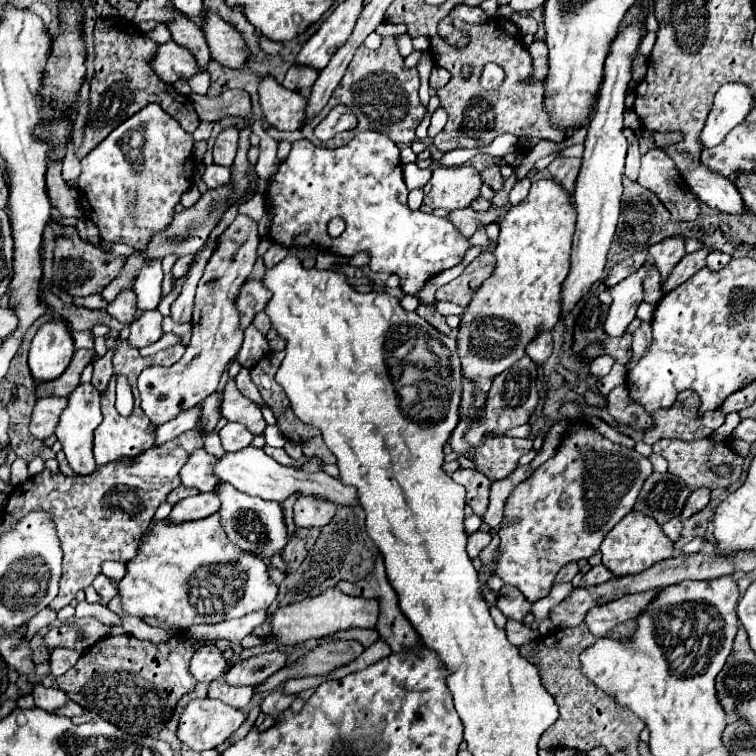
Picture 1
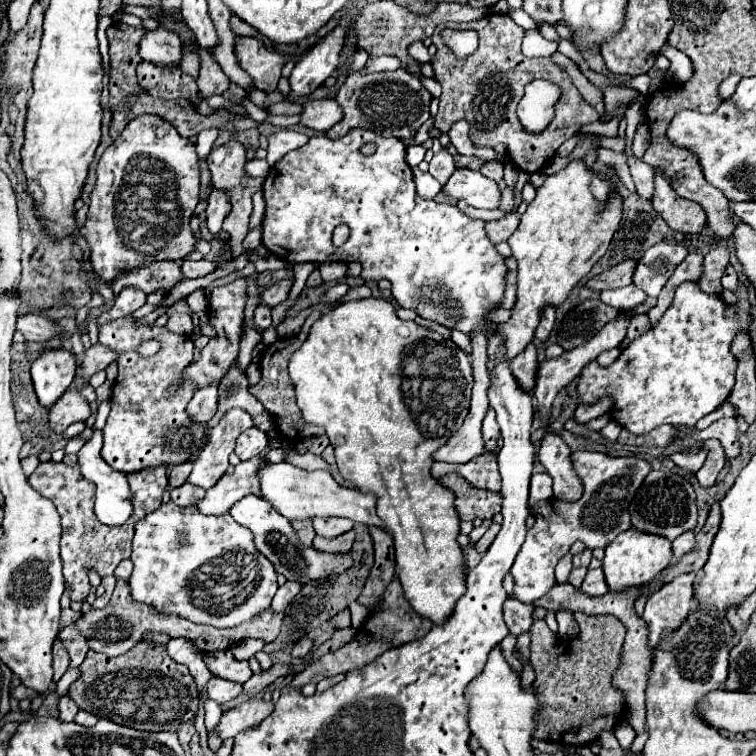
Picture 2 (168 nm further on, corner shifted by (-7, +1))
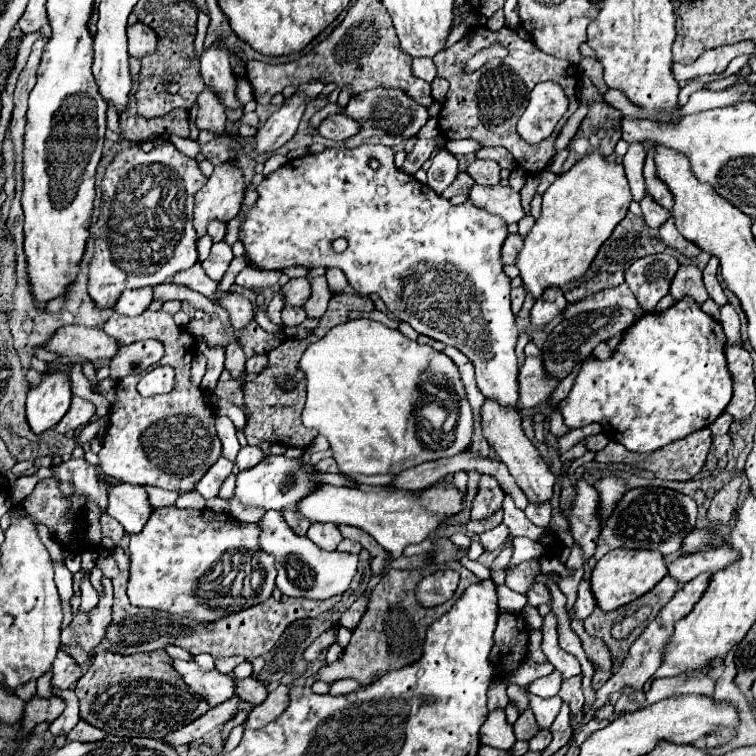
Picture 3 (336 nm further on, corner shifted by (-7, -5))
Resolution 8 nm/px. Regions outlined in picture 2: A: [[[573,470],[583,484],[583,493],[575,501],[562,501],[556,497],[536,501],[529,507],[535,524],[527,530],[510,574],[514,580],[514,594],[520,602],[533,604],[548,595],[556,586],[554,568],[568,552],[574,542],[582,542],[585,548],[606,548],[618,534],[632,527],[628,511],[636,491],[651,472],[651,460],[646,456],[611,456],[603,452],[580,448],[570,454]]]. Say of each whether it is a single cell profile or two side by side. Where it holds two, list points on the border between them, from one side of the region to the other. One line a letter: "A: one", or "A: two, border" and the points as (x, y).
A: one

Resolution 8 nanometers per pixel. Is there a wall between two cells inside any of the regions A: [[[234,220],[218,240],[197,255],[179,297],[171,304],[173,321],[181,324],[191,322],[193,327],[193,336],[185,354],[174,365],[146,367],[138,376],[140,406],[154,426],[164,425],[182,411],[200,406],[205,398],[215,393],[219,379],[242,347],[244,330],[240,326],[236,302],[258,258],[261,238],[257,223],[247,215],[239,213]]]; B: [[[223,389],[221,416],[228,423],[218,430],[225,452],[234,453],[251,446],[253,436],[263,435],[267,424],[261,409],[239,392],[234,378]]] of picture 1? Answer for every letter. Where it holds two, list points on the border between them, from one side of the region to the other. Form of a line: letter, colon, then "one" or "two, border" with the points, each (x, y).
A: two, border (218, 240), (217, 246), (205, 263), (202, 275), (195, 287), (191, 321)
B: two, border (228, 422), (240, 422), (253, 435)

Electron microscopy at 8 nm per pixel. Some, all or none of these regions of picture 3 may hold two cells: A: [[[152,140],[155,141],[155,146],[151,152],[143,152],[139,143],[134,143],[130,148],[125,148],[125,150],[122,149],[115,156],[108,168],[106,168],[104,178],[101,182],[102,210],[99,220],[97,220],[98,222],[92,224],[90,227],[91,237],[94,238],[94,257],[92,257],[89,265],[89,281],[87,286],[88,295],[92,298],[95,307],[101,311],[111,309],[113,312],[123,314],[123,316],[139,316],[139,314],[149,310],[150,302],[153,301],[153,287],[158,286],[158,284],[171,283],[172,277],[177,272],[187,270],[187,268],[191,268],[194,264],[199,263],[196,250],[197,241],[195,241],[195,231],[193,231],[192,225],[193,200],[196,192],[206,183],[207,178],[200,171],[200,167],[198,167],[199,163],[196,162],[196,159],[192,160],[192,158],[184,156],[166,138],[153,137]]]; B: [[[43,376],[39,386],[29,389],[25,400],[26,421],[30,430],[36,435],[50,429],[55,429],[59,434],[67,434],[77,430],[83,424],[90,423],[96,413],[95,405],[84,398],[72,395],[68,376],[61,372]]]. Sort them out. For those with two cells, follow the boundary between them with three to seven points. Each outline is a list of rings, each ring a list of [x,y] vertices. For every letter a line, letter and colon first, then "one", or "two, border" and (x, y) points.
A: two, border (152, 287), (127, 288), (119, 296), (112, 310)
B: two, border (73, 396), (69, 403), (69, 408), (55, 424), (55, 428)

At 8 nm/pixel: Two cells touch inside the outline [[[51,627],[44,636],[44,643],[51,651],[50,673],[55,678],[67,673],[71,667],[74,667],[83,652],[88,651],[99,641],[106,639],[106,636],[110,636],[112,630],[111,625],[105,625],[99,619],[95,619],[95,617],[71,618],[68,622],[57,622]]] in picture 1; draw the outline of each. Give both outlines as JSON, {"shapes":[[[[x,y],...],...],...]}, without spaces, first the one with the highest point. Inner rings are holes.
{"shapes":[[[[95,617],[71,618],[68,622],[55,623],[44,636],[50,651],[56,647],[74,649],[83,653],[111,634],[111,625],[105,625]]],[[[56,647],[51,651],[50,656],[50,673],[52,676],[59,677],[67,673],[71,667],[79,660],[82,653],[74,651],[74,649],[67,649],[65,647]]]]}

